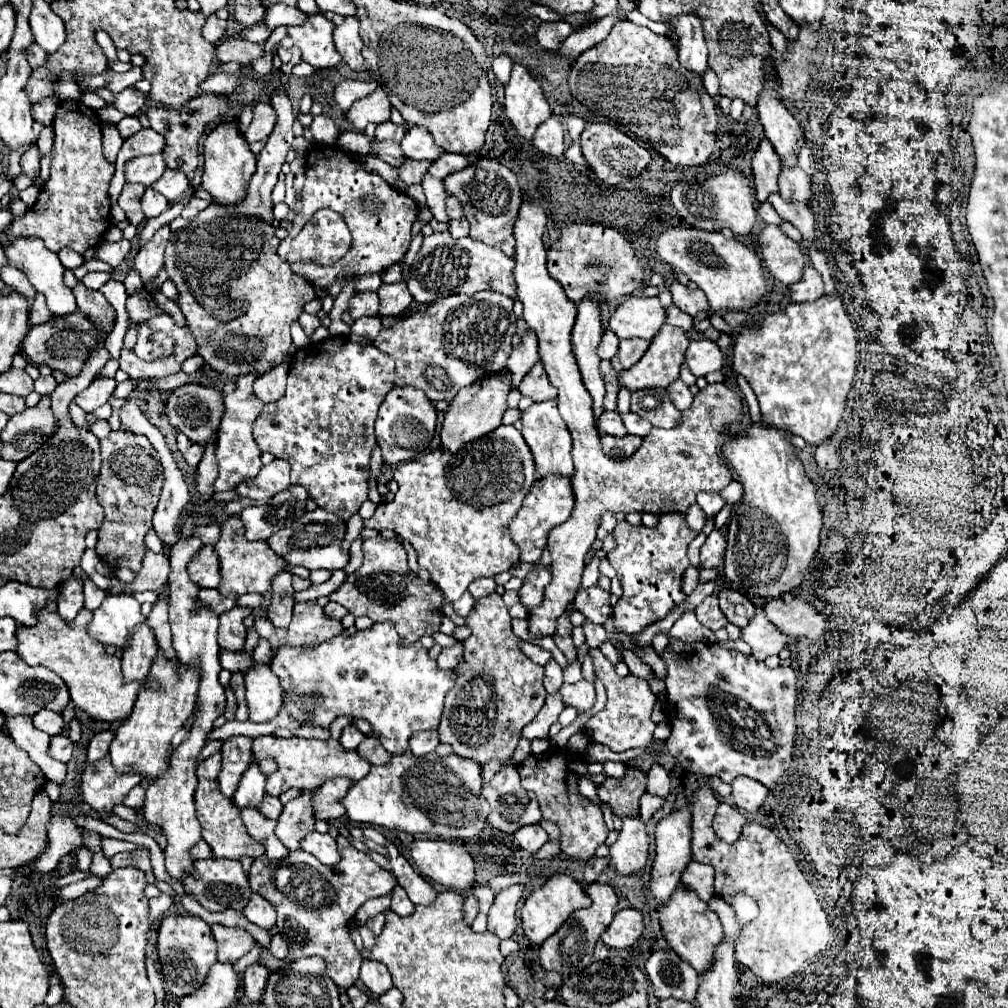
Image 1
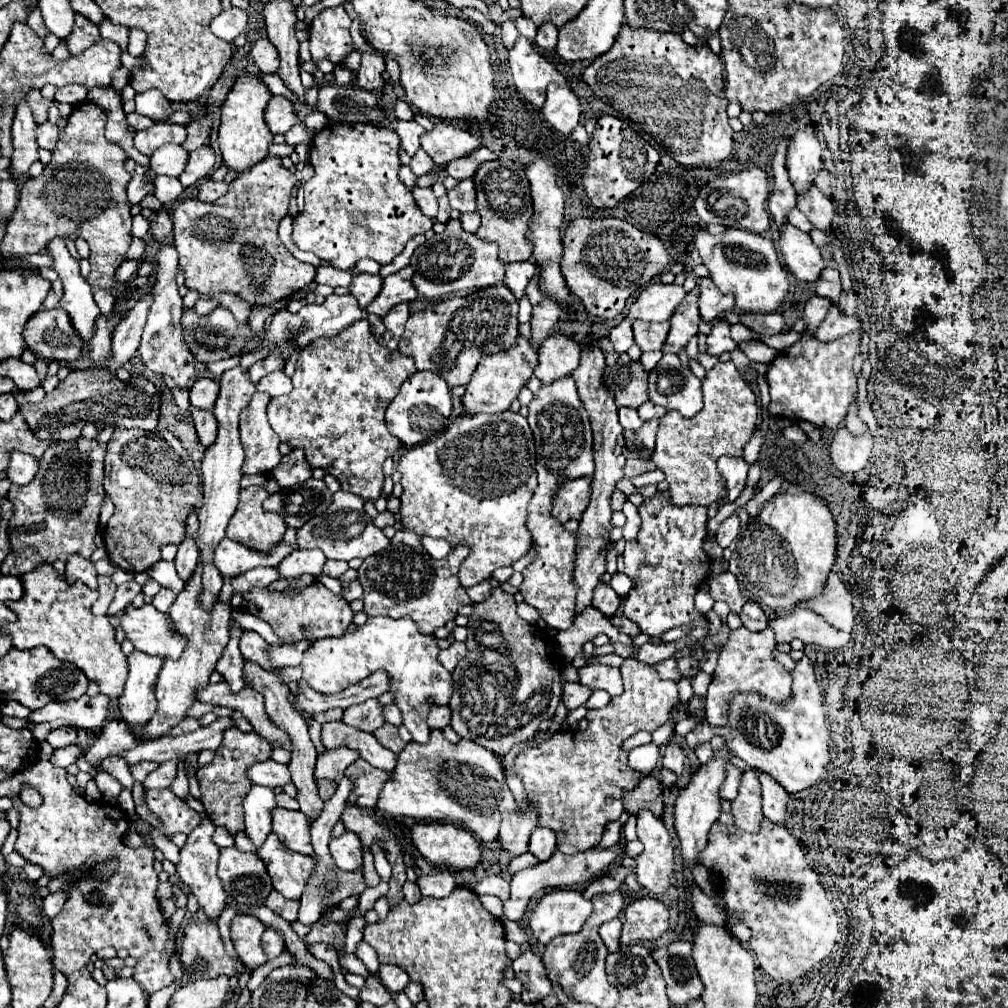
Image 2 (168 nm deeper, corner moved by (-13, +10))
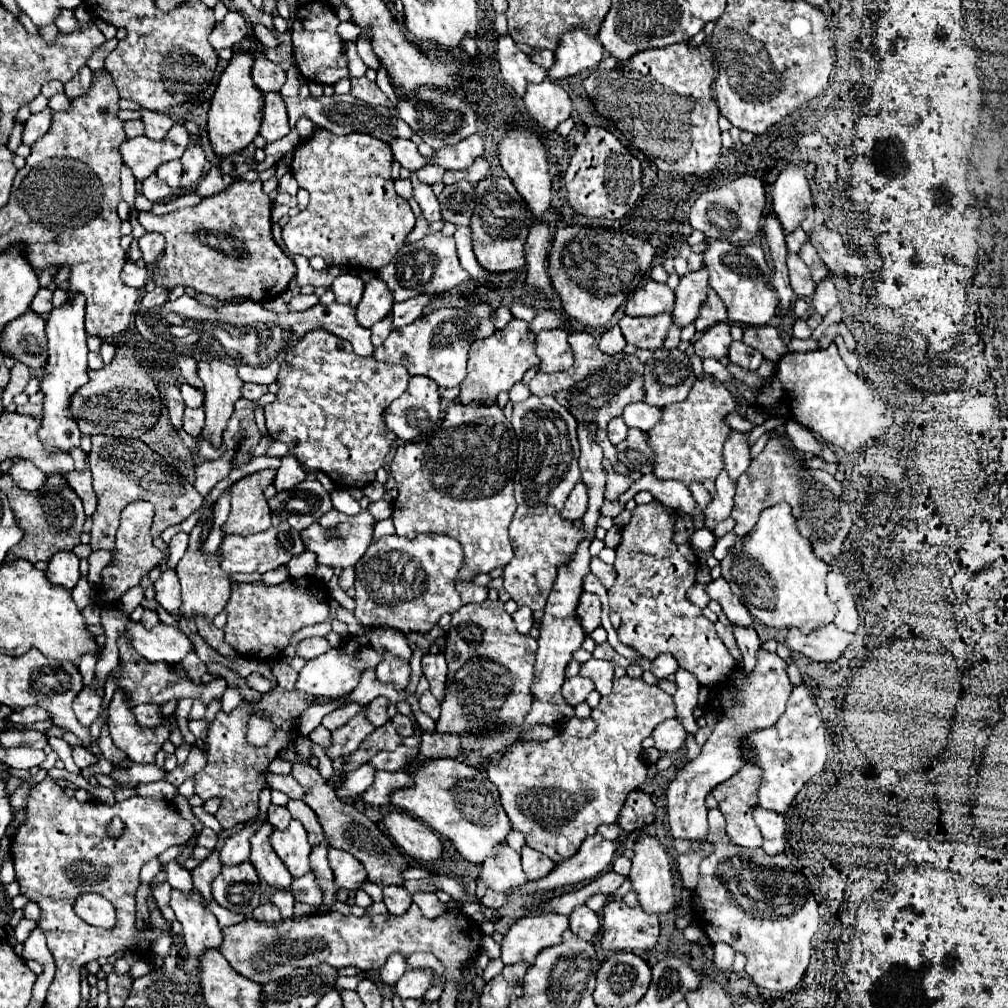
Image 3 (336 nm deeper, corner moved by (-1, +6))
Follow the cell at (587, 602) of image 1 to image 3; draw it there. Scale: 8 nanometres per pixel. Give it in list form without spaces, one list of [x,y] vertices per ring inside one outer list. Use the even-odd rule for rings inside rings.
[[[581,593],[577,617],[581,617],[581,627],[587,635],[601,625],[601,601],[595,593]]]

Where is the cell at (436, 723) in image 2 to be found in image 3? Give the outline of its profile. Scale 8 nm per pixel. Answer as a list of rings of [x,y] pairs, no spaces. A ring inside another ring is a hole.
[[[425,691],[425,693],[419,697],[419,703],[421,703],[421,709],[423,709],[427,715],[431,715],[433,719],[439,717],[441,707],[439,707],[439,701],[431,695],[431,691]]]

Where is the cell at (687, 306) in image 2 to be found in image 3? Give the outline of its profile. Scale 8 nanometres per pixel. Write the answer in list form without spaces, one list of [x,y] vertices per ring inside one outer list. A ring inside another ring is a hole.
[[[701,267],[699,271],[689,271],[679,279],[675,289],[675,309],[673,309],[673,323],[685,327],[697,319],[701,305],[705,303],[705,295],[709,293],[707,269]]]

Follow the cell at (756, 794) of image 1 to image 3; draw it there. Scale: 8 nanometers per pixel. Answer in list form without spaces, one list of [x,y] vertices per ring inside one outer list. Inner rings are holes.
[[[763,807],[755,809],[755,821],[763,833],[763,849],[767,855],[783,853],[785,849],[785,821],[783,815],[765,811]]]

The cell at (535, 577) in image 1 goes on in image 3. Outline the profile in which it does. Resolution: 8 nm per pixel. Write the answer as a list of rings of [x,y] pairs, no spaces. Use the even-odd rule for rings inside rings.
[[[531,395],[529,399],[513,405],[511,423],[519,441],[517,473],[513,477],[517,511],[509,525],[515,555],[503,569],[503,587],[517,605],[527,605],[533,611],[541,611],[553,589],[561,561],[565,561],[565,557],[577,549],[581,537],[585,537],[581,527],[575,527],[571,521],[561,517],[561,509],[571,489],[581,479],[577,465],[577,421],[555,401],[555,397]]]

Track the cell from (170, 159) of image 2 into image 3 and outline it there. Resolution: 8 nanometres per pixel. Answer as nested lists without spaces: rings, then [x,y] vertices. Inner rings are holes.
[[[173,159],[169,163],[163,163],[157,171],[157,177],[161,181],[165,181],[171,189],[177,189],[179,187],[179,181],[181,181],[181,161],[179,159]]]

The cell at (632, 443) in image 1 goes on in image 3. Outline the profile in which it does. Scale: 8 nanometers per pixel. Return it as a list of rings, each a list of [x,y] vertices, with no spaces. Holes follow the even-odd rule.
[[[629,429],[629,435],[623,443],[617,445],[619,461],[629,469],[641,475],[653,473],[653,449],[649,447],[649,437],[639,429]]]

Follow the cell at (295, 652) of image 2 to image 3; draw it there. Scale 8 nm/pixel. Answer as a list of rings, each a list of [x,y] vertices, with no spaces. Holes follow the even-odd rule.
[[[311,637],[311,639],[303,639],[297,647],[297,655],[305,657],[305,659],[315,659],[323,653],[327,653],[331,649],[329,641],[325,637]]]

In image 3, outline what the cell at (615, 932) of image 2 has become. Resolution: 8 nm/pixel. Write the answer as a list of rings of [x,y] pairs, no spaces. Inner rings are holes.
[[[585,905],[573,909],[573,913],[569,915],[569,929],[589,943],[599,935],[599,927],[601,927],[601,923],[599,923],[597,913],[593,913]]]

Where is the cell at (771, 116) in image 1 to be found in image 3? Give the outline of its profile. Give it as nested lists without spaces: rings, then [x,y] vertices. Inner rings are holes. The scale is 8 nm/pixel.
[[[787,165],[773,185],[773,215],[779,219],[785,233],[793,233],[801,227],[801,221],[807,217],[807,209],[813,205],[809,183],[805,179],[805,171],[799,165]]]

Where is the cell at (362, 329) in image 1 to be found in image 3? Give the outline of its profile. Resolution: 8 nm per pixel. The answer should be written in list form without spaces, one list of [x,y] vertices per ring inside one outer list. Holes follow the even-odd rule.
[[[417,295],[403,303],[393,305],[393,327],[403,327],[413,323],[417,317],[423,315],[423,309],[429,307],[433,301],[433,295]]]

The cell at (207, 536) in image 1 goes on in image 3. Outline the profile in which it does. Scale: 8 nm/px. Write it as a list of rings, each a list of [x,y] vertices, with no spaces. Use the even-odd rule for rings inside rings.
[[[177,533],[171,541],[169,541],[169,561],[165,563],[167,569],[175,569],[175,565],[179,563],[179,559],[183,557],[185,549],[187,549],[187,543],[189,543],[189,535],[187,533]]]

